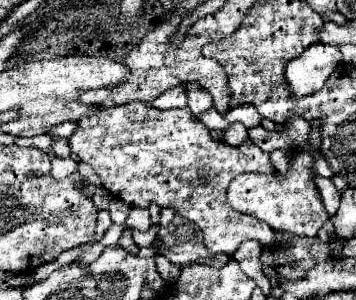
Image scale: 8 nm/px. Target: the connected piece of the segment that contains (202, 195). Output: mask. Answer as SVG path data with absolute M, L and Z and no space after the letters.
M130 102L116 108L102 108L100 112L92 112L92 116L82 116L76 122L76 130L70 136L70 149L72 153L80 157L80 161L89 164L95 173L104 182L104 188L112 192L114 196L120 196L130 206L136 208L148 208L148 204L156 202L162 208L174 208L176 214L188 218L192 210L192 222L202 230L204 234L204 246L210 252L224 252L228 256L234 254L240 242L244 240L258 240L264 246L272 246L274 242L274 230L250 216L242 214L228 206L226 190L232 178L236 178L242 172L274 172L274 166L270 162L270 154L254 146L250 140L244 140L240 146L230 146L224 140L214 140L208 134L208 128L194 120L188 108L180 110L156 110L144 102Z

